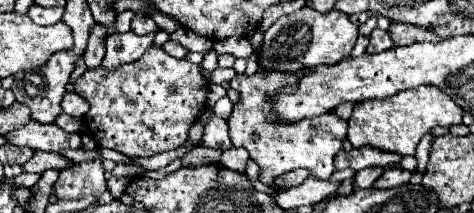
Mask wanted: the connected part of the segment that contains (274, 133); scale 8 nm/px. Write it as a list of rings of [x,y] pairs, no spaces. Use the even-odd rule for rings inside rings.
[[[259,68],[255,74],[247,76],[247,74],[237,74],[229,84],[233,90],[239,92],[239,102],[235,104],[231,116],[229,116],[229,134],[231,134],[231,142],[233,146],[245,148],[253,162],[259,164],[261,174],[259,180],[267,186],[275,186],[275,178],[297,170],[297,168],[307,168],[311,172],[313,178],[319,180],[329,180],[329,176],[333,174],[335,166],[333,166],[333,158],[337,152],[343,150],[343,140],[347,138],[347,120],[339,118],[335,114],[335,110],[325,112],[321,116],[315,118],[305,118],[299,122],[281,122],[277,112],[275,112],[275,104],[271,104],[273,96],[285,88],[297,88],[299,80],[305,76],[307,68],[301,68],[297,72],[279,72],[279,70],[267,70],[267,68]]]

